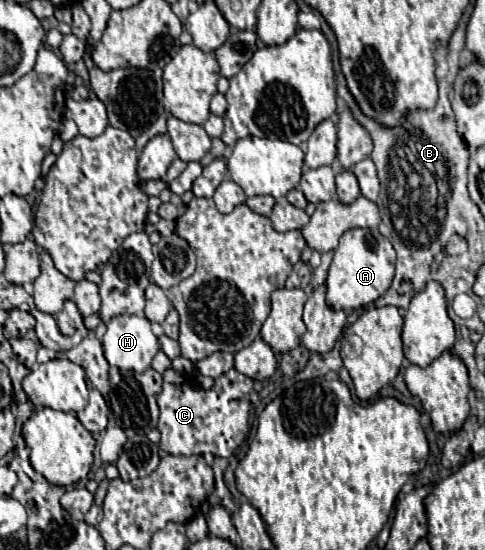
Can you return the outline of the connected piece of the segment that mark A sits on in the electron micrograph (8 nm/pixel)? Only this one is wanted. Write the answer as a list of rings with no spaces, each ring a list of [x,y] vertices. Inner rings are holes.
[[[350,229],[340,237],[340,245],[334,249],[326,279],[326,301],[334,311],[350,311],[372,305],[382,297],[394,279],[396,251],[392,243],[376,229]]]

